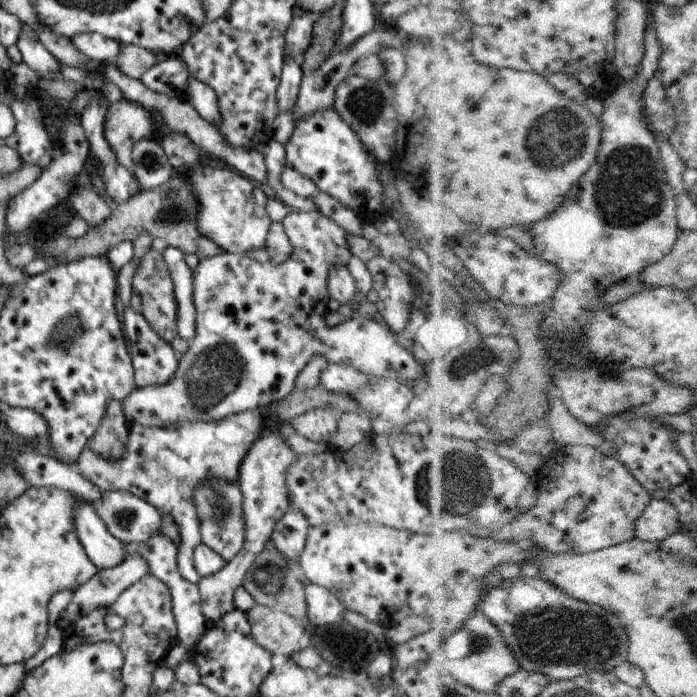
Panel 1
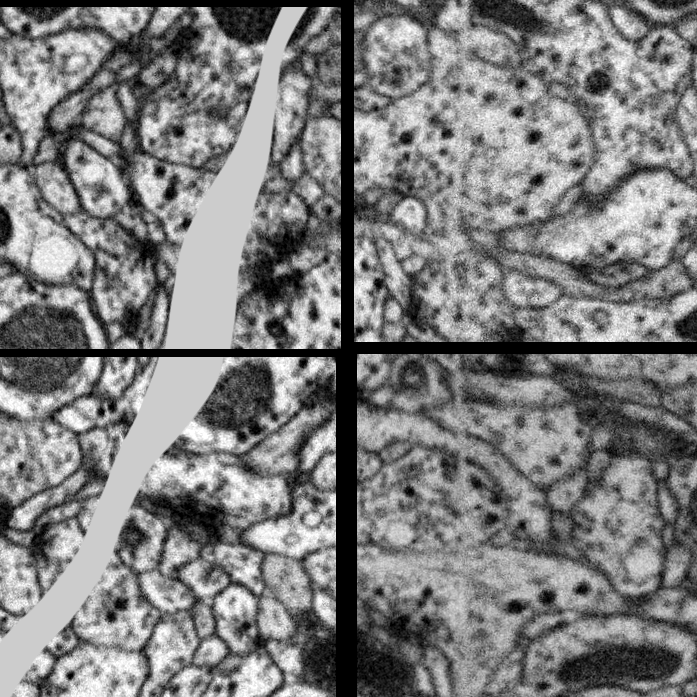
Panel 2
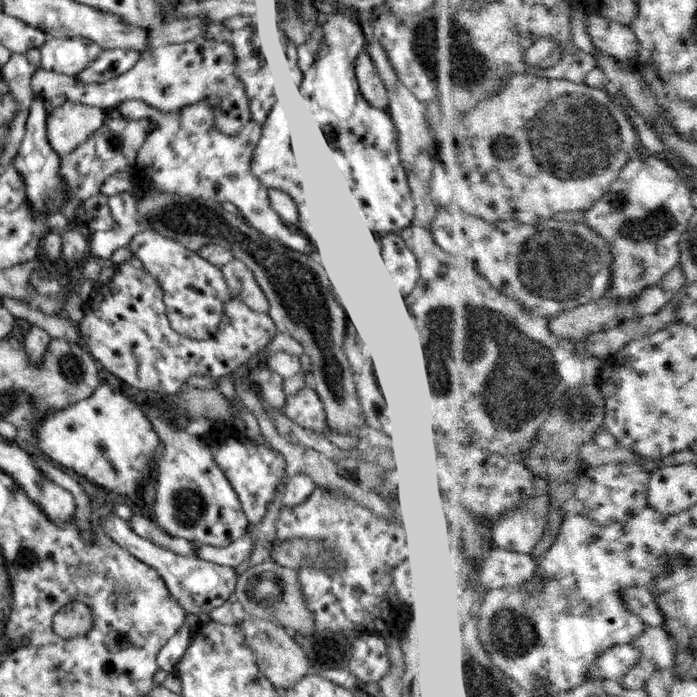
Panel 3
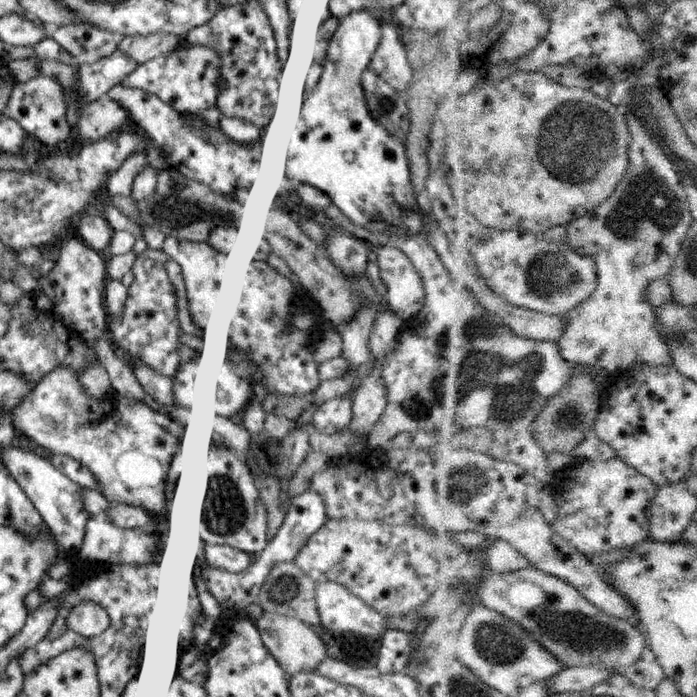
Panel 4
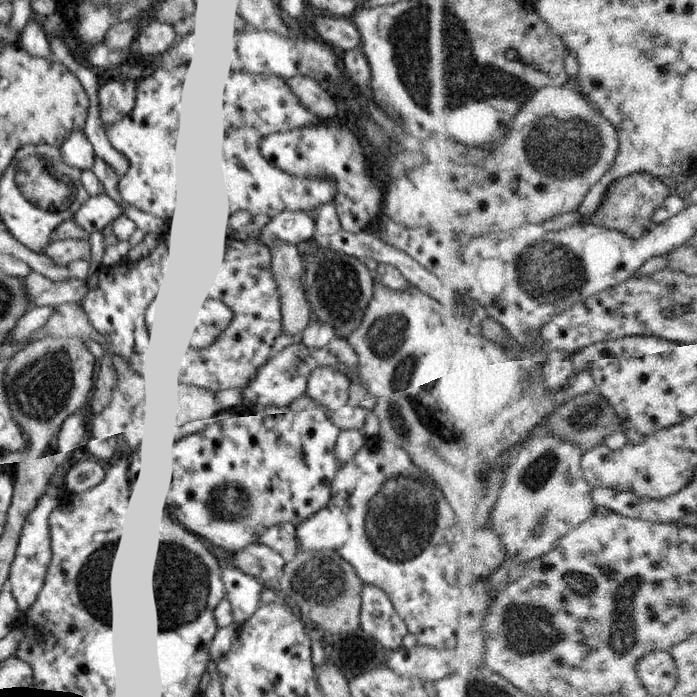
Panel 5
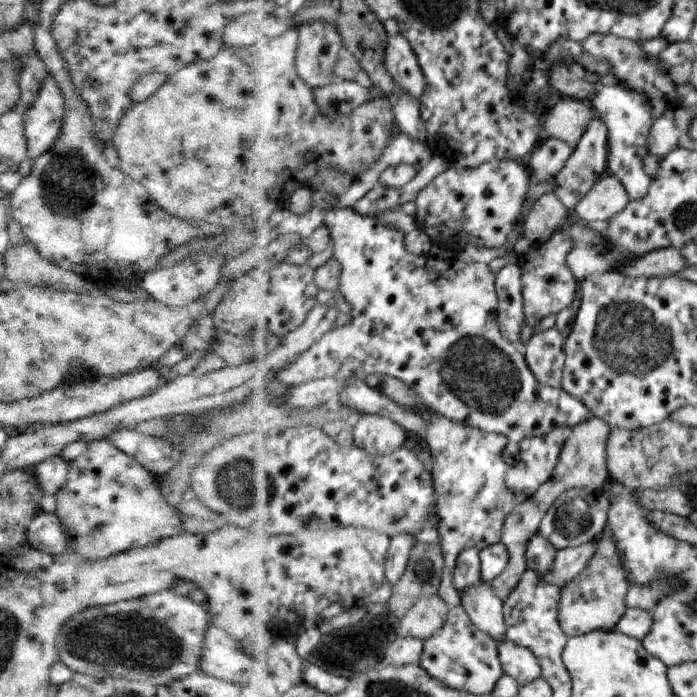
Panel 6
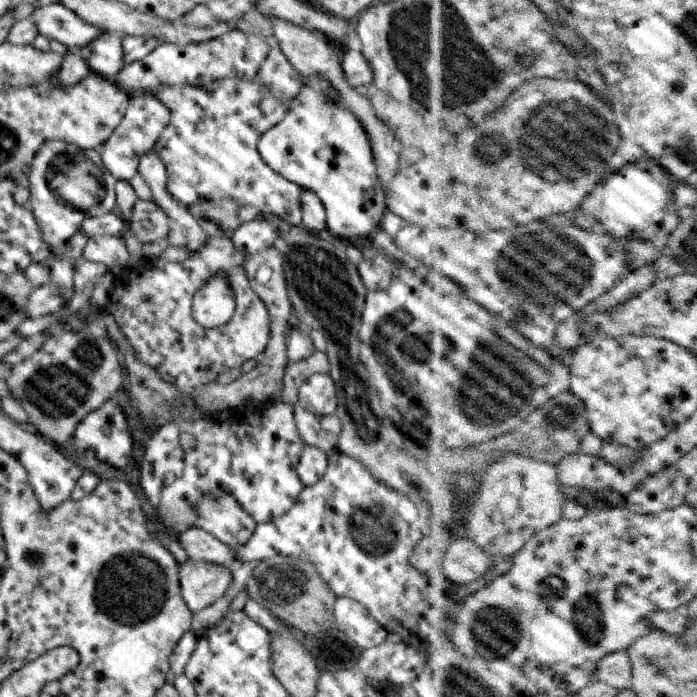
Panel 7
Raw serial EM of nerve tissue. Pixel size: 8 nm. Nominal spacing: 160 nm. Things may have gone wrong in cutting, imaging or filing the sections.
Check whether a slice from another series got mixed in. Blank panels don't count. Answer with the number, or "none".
none

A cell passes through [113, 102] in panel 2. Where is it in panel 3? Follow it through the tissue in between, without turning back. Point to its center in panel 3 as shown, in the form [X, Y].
[70, 126]

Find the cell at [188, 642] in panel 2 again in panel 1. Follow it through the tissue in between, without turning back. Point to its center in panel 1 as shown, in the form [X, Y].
[150, 632]

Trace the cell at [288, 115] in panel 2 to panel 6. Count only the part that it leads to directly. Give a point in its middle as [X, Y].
[399, 60]

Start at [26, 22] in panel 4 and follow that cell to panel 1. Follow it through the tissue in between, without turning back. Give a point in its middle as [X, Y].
[7, 27]

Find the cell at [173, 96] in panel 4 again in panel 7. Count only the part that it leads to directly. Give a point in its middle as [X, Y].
[238, 54]

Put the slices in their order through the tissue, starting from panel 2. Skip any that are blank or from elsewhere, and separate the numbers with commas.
2, 6, 1, 4, 3, 7, 5

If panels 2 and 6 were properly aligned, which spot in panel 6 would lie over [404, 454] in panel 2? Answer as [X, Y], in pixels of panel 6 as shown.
[321, 439]

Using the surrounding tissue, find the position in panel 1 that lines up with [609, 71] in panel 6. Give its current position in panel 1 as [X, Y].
[87, 71]

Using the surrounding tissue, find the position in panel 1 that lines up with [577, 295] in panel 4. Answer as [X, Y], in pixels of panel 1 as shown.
[562, 291]

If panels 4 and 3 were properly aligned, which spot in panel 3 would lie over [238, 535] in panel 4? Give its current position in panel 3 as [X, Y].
[214, 535]

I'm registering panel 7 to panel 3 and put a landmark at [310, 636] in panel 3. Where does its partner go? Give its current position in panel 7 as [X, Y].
[322, 633]

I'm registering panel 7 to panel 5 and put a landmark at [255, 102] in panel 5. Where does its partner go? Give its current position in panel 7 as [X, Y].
[249, 98]

